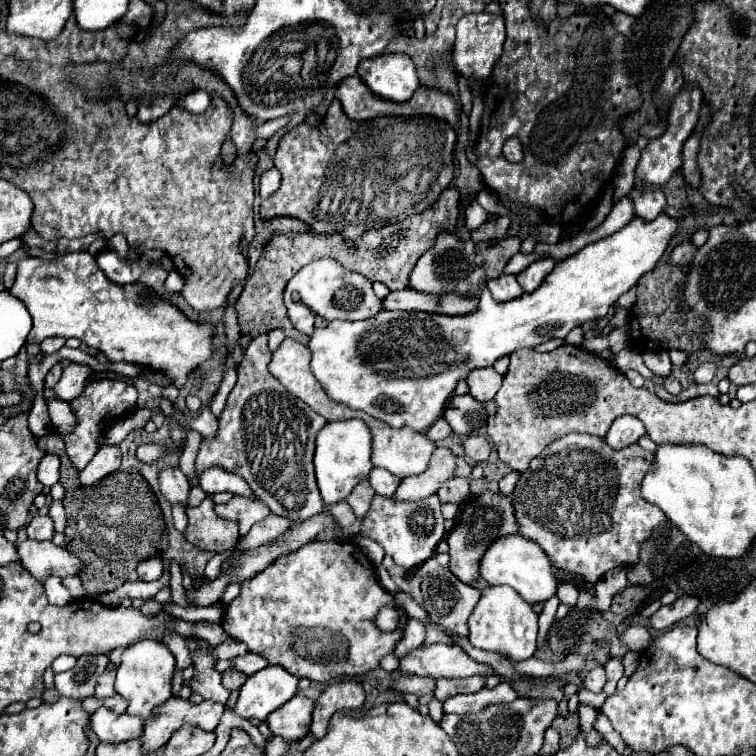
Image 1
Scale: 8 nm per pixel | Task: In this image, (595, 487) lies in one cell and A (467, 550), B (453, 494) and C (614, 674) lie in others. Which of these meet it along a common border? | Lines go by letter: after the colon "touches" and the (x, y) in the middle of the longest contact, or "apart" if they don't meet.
A: touches (515, 514)
B: apart
C: apart

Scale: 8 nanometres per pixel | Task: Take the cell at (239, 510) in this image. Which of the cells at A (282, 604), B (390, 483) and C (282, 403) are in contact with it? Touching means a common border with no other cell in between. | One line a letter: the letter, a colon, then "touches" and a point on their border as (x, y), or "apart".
A: apart
B: apart
C: touches (264, 504)

